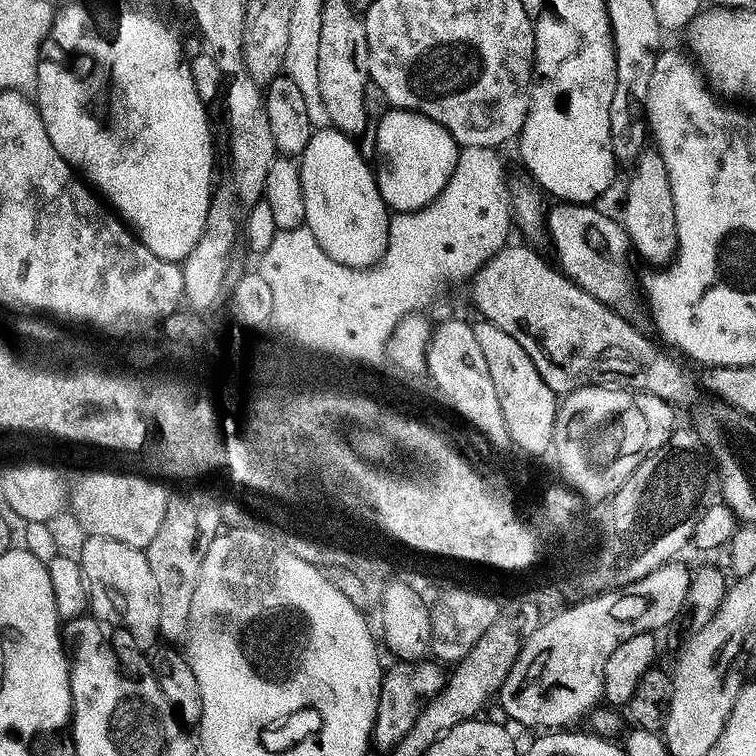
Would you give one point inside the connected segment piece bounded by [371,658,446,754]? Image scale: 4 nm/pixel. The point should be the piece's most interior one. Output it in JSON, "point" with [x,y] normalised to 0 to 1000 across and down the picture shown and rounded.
{"point":[540,909]}

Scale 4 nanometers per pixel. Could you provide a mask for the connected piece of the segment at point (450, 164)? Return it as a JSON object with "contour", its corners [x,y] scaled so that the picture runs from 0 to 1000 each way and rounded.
{"contour":[[[519,143],[496,160],[497,206],[508,217],[497,217],[497,245],[508,270],[520,282],[546,280],[561,275],[595,241],[606,214],[608,196],[603,184],[579,161],[541,143]]]}

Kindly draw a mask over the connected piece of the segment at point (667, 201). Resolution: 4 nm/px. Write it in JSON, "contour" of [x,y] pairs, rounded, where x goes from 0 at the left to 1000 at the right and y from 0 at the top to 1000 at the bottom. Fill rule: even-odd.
{"contour":[[[854,198],[835,218],[836,229],[831,233],[831,250],[825,254],[825,286],[823,295],[831,321],[837,329],[847,332],[852,344],[858,344],[862,352],[878,352],[893,340],[897,323],[897,299],[892,288],[892,257],[886,251],[886,235],[881,230],[881,217],[876,214],[872,201]]]}

